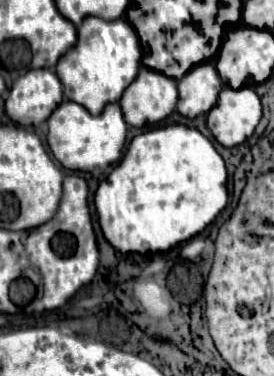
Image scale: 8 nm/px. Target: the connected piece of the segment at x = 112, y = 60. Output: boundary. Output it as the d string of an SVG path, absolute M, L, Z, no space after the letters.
M86 17L78 27L78 43L60 57L56 75L60 77L64 97L84 105L92 115L102 113L104 105L120 101L124 89L134 81L140 69L140 39L128 19L104 21L100 17Z

